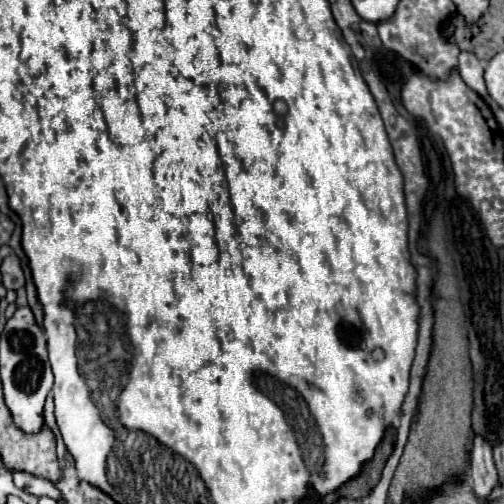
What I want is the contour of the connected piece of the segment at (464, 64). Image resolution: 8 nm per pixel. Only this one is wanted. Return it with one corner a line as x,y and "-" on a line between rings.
462,52
462,54
458,56
458,70
460,70
462,80
464,80
474,92
478,92
484,100
492,102
490,96
488,96
488,92
486,92
484,78
482,78
484,66
482,66
482,62
480,62
472,52

